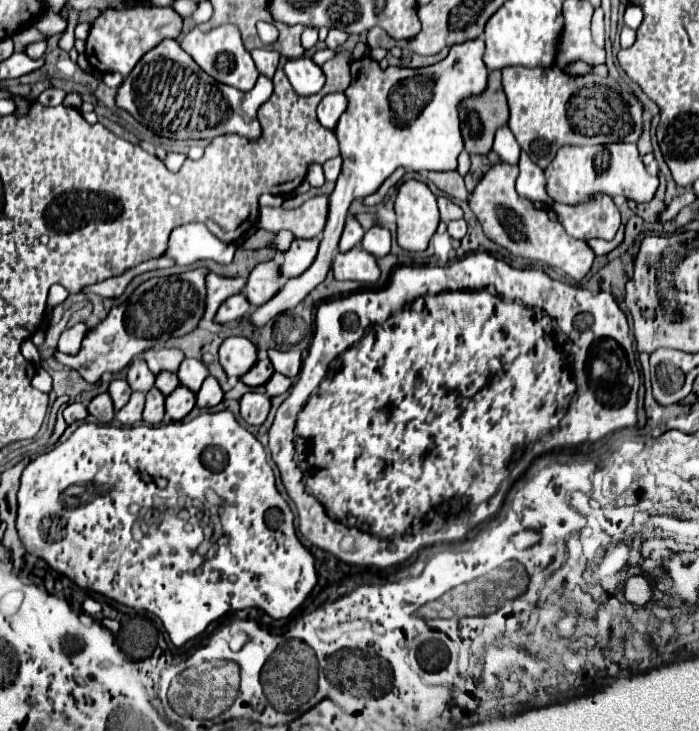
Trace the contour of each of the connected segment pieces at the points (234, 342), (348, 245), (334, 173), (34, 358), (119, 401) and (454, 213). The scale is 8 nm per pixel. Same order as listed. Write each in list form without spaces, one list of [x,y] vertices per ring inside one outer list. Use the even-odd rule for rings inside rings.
[[[243,336],[227,338],[219,350],[219,362],[221,362],[223,370],[227,372],[227,376],[241,378],[255,366],[257,348],[251,340],[243,338]]]
[[[353,214],[347,216],[347,224],[345,224],[345,230],[343,230],[343,236],[341,236],[341,242],[339,242],[339,250],[345,252],[345,250],[351,250],[361,238],[363,238],[365,230],[361,228],[361,224],[357,222],[357,218]]]
[[[337,156],[337,158],[333,158],[333,160],[327,160],[327,162],[323,164],[323,170],[325,170],[325,178],[327,178],[329,182],[335,182],[337,176],[339,176],[339,170],[341,170],[341,158]]]
[[[25,340],[25,344],[21,344],[21,352],[23,352],[23,356],[25,356],[27,360],[31,360],[31,362],[39,364],[41,356],[39,356],[39,350],[37,350],[37,346],[35,346],[31,340]]]
[[[113,380],[111,386],[109,386],[109,396],[113,398],[113,404],[115,404],[115,410],[121,410],[127,402],[129,402],[129,396],[131,396],[131,388],[129,388],[129,382],[127,380]]]
[[[439,196],[437,202],[439,202],[439,212],[441,212],[441,220],[443,220],[443,222],[451,222],[451,220],[463,218],[463,210],[461,210],[451,198]]]

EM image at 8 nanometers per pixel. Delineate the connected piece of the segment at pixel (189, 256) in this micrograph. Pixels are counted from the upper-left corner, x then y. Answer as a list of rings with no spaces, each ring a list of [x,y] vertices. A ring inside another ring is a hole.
[[[185,224],[171,232],[165,256],[177,266],[187,266],[199,260],[213,260],[217,264],[231,264],[237,246],[221,242],[207,230],[205,224]]]

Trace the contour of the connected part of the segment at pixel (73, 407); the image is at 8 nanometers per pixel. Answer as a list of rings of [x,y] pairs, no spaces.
[[[75,402],[75,404],[69,404],[65,410],[63,410],[63,416],[65,416],[65,422],[67,424],[73,424],[73,422],[77,422],[77,420],[85,420],[87,418],[87,406],[83,406],[83,404],[79,404],[79,402]]]

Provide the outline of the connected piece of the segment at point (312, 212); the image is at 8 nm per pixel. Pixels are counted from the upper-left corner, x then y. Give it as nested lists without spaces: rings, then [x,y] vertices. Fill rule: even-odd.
[[[317,196],[293,210],[261,208],[257,224],[269,232],[291,230],[295,238],[317,238],[327,220],[327,200],[327,196]]]

